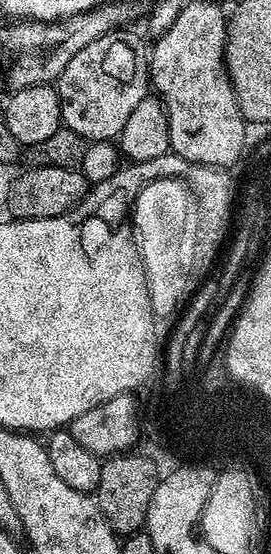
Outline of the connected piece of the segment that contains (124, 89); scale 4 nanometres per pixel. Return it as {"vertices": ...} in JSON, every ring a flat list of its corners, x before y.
{"vertices":[[114,31,95,39,95,43,87,43,67,67,58,75,55,88,61,100,61,119,63,125,75,134,83,137,86,142,110,141,120,138,123,127,131,111,143,103,145,97,150,96,151,82,149,79,149,53,147,45,129,31]]}

